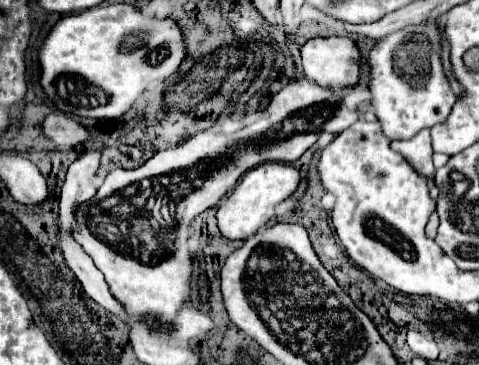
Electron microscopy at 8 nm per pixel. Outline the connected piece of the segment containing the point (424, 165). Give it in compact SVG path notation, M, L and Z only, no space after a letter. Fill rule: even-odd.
M429 130L419 132L411 140L393 140L391 148L399 154L403 154L409 164L423 176L423 178L435 178L435 166L431 162L431 136Z

